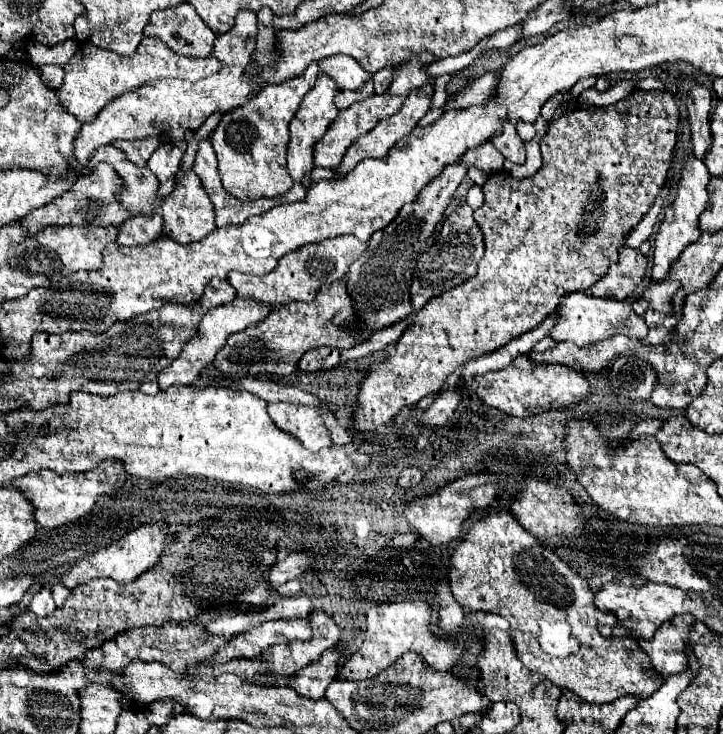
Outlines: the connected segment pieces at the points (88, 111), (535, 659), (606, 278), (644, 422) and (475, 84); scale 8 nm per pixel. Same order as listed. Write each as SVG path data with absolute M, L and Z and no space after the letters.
M145 37L137 47L135 55L131 57L121 57L109 49L101 49L95 45L81 45L73 55L73 59L69 61L69 65L65 67L65 79L63 79L63 85L57 89L57 97L61 105L69 113L73 113L81 123L89 123L109 101L117 99L121 93L135 91L141 85L147 85L151 81L159 81L165 77L199 81L203 77L219 73L219 69L221 69L221 63L217 61L217 57L213 55L181 57L157 37Z
M507 511L493 513L477 521L473 529L467 533L465 541L455 547L455 553L451 557L449 583L453 597L459 605L469 607L471 611L479 607L483 611L497 613L511 623L509 631L515 641L517 655L521 657L527 669L545 675L557 687L569 689L589 703L615 701L623 695L637 695L645 699L653 695L657 687L661 687L663 683L661 679L643 673L645 667L651 667L651 661L647 653L641 651L637 641L613 635L603 637L599 633L595 617L607 617L607 613L595 607L593 591L589 589L589 585L577 573L573 573L561 561L561 557L553 553L549 545L543 545L539 539L527 533Z
M621 247L619 249L619 259L617 265L611 265L607 275L603 275L597 285L591 287L591 293L595 297L603 299L613 299L613 301L623 301L627 299L637 285L643 281L647 267L647 259L641 251L631 249L631 247Z
M641 419L633 429L631 433L627 435L627 441L631 441L633 437L647 437L647 435L655 435L659 429L663 427L663 419Z
M489 71L483 77L471 81L461 93L451 97L447 103L447 109L467 109L467 105L479 105L485 107L487 101L491 101L497 95L499 87L499 71Z

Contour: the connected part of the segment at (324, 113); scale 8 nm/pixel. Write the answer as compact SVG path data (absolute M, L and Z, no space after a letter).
M321 73L313 85L313 89L303 97L297 113L295 113L295 119L291 121L291 141L289 141L289 149L287 149L287 169L289 169L289 175L293 177L293 181L301 181L303 175L309 175L313 171L313 145L325 135L327 127L331 125L331 121L337 117L339 109L335 107L335 101L333 97L337 95L339 87L333 83L331 77L327 77L325 73Z

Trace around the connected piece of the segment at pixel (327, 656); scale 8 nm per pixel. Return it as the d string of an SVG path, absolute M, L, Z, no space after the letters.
M329 649L329 653L323 653L321 661L315 661L315 665L301 669L301 673L297 675L297 681L293 681L293 685L287 685L287 687L297 689L303 697L321 699L329 683L337 675L337 659L339 659L339 653L335 649Z

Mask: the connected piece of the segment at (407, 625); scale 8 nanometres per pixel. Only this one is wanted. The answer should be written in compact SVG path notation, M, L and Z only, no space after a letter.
M401 601L370 605L363 645L347 659L341 677L349 681L363 681L379 675L391 667L405 651L419 653L425 663L437 671L451 671L453 665L469 651L463 635L437 635L431 625L431 607L425 601Z

